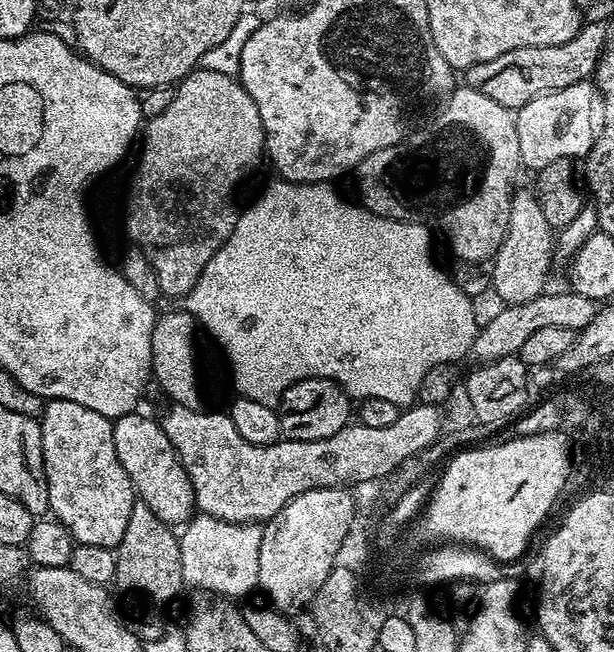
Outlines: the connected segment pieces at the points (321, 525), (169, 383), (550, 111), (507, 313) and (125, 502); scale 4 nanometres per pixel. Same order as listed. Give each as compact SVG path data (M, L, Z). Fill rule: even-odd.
M347 487L315 488L298 494L263 525L262 550L258 550L258 588L268 595L267 603L285 613L307 609L322 590L322 582L337 567L336 555L342 546L357 501Z
M187 309L162 312L151 332L152 370L154 380L171 396L173 403L203 411L209 405L210 382L196 332L198 333L198 325Z
M583 80L574 86L566 86L562 90L554 90L526 102L515 113L518 130L518 150L525 169L539 170L542 166L550 166L550 162L558 162L558 158L583 158L587 156L596 140L598 131L598 93L595 83Z
M571 290L548 295L541 294L530 302L501 307L501 312L494 313L485 324L483 321L472 343L471 359L476 359L480 364L489 364L498 358L515 356L526 342L526 338L530 338L530 334L535 334L537 330L542 330L542 326L562 326L579 330L594 319L598 311L597 301Z
M50 400L44 405L44 412L38 418L42 438L42 458L46 470L46 482L50 490L48 507L51 515L70 530L77 544L86 546L106 546L116 549L126 534L126 522L130 522L130 510L138 503L131 480L115 453L113 421L82 406L80 402L69 400Z

